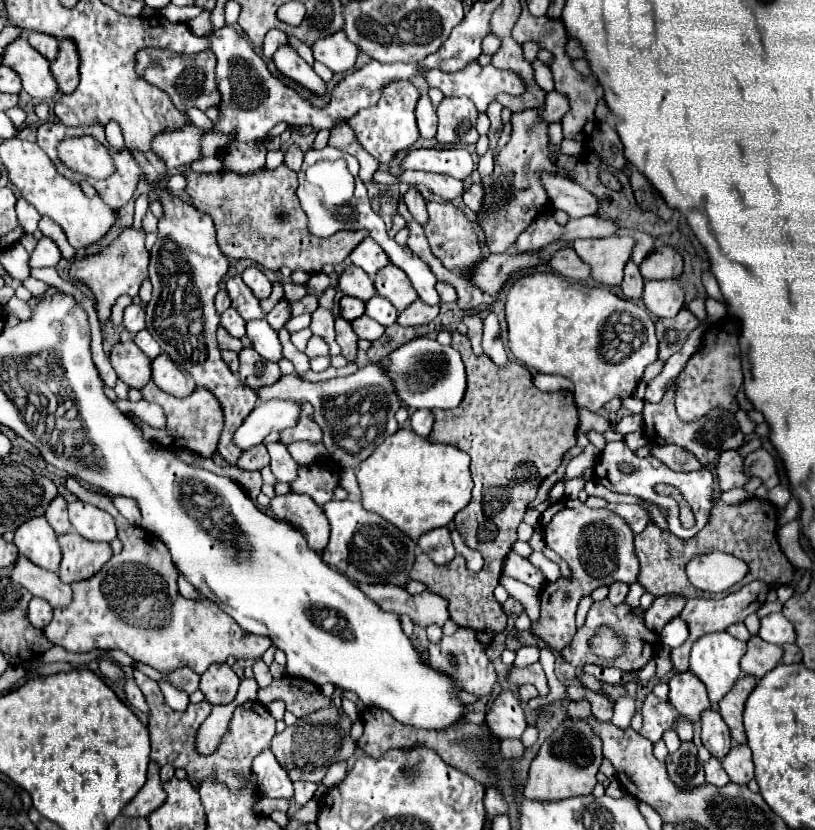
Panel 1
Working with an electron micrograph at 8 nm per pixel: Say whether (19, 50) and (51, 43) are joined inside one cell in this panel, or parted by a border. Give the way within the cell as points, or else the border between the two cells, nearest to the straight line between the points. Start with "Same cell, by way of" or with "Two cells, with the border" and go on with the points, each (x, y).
Two cells, with the border (28, 33), (27, 38), (30, 42), (30, 45), (34, 49), (36, 49), (38, 53), (44, 55), (44, 57), (48, 59), (49, 62), (51, 62)

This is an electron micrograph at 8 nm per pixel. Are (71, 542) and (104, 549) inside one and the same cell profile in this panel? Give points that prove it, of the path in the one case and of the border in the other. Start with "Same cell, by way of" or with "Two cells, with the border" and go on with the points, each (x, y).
Same cell, by way of (86, 548)

